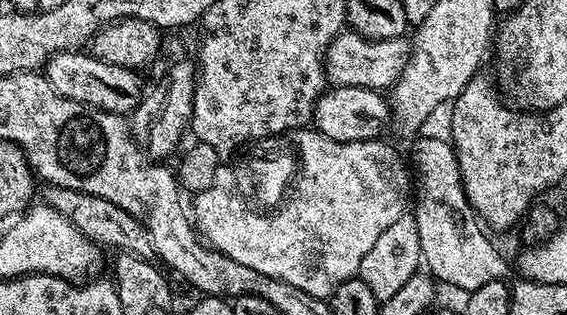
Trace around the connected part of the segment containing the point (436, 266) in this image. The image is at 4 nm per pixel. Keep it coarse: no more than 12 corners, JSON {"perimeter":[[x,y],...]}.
{"perimeter":[[451,142],[408,159],[421,260],[463,293],[508,265],[465,195]]}

